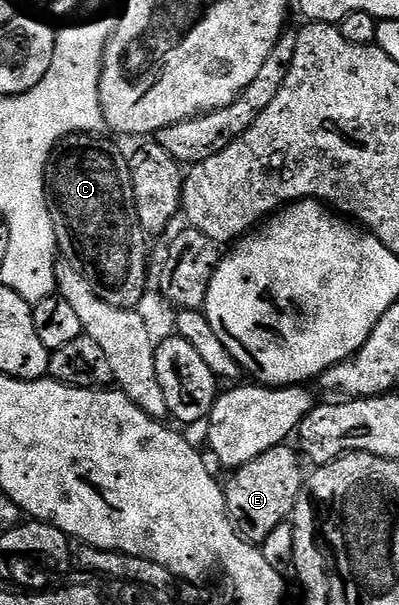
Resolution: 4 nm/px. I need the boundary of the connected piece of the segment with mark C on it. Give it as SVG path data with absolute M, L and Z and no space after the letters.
M74 135L64 137L59 142L57 148L53 150L53 154L49 156L48 163L45 165L45 203L49 207L51 223L55 227L60 256L68 260L76 271L82 273L83 279L90 284L90 290L99 299L111 304L112 307L136 310L140 306L140 301L145 297L145 240L147 240L147 234L141 228L137 212L135 211L133 184L131 183L131 171L129 170L128 160L124 156L121 158L111 146L104 145L103 142L97 140L101 139L93 135Z

